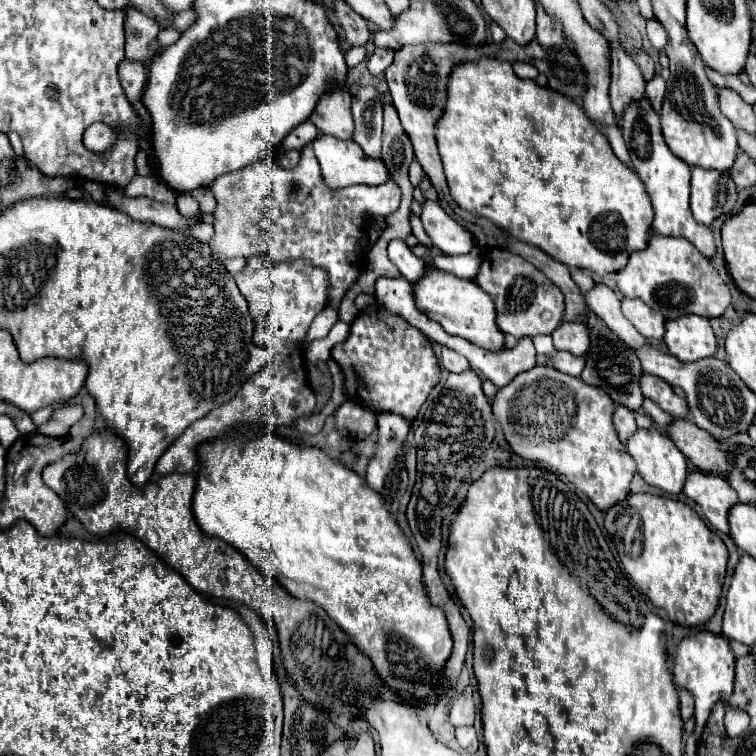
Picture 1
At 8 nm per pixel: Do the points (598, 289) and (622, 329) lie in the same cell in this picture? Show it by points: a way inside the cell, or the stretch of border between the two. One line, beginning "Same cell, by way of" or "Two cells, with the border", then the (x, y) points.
Same cell, by way of (605, 310)

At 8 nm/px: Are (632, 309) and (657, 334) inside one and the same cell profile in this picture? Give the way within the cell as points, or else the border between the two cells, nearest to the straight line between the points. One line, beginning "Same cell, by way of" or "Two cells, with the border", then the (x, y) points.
Same cell, by way of (655, 323)

